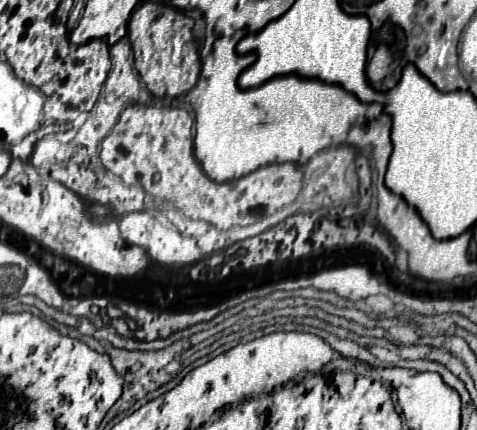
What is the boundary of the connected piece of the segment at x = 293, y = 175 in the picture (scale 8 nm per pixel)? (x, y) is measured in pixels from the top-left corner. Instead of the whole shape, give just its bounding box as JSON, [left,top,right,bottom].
[101,104,303,230]

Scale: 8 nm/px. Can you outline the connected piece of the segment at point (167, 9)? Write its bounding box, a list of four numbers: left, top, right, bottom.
[127,2,201,96]

